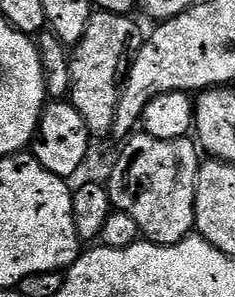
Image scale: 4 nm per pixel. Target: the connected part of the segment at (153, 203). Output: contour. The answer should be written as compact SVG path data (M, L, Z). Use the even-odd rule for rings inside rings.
M135 134L122 148L111 177L105 180L112 205L134 218L140 233L150 243L176 244L186 240L195 232L195 187L201 163L196 141L191 138L162 140Z

